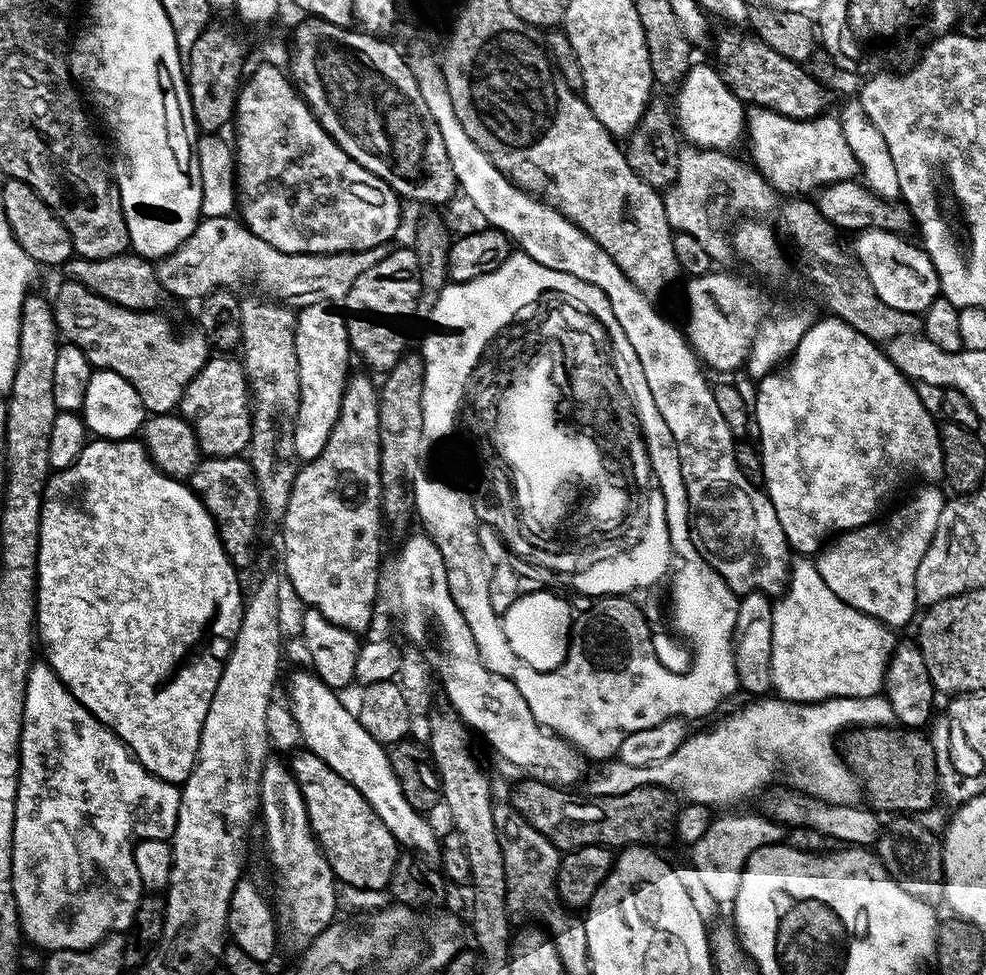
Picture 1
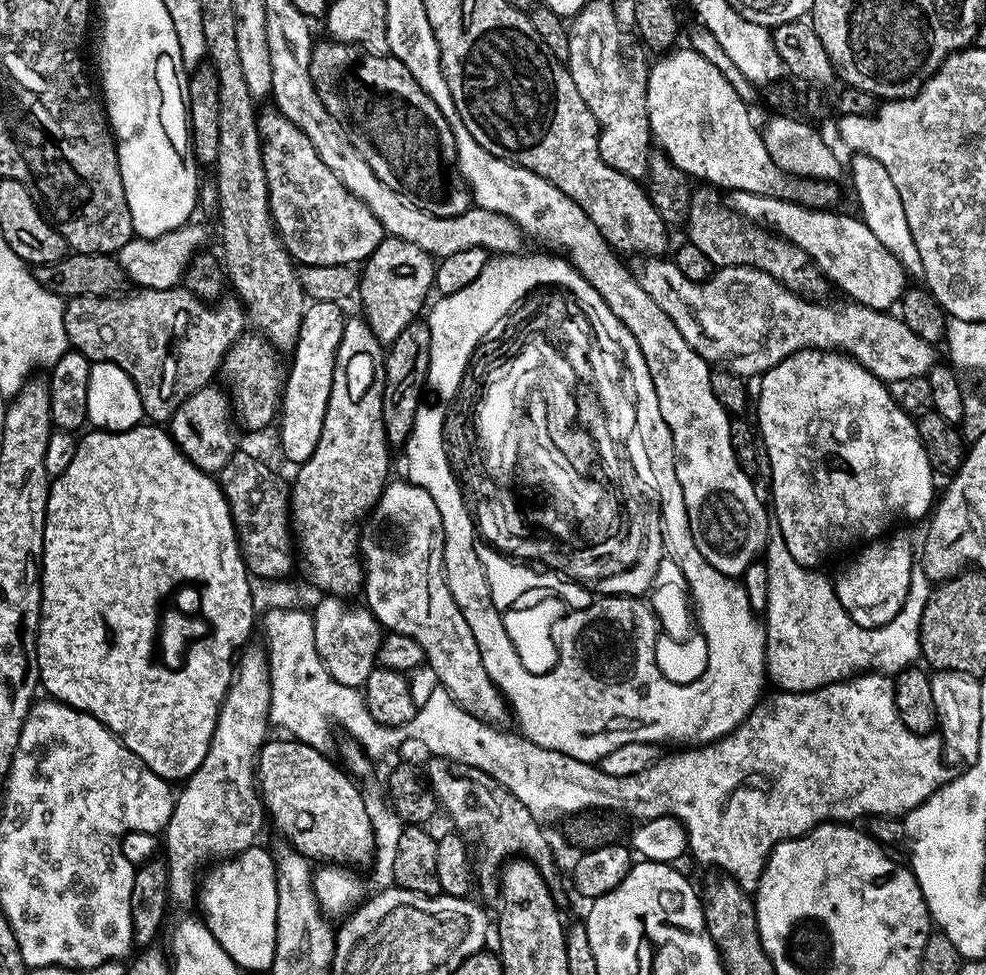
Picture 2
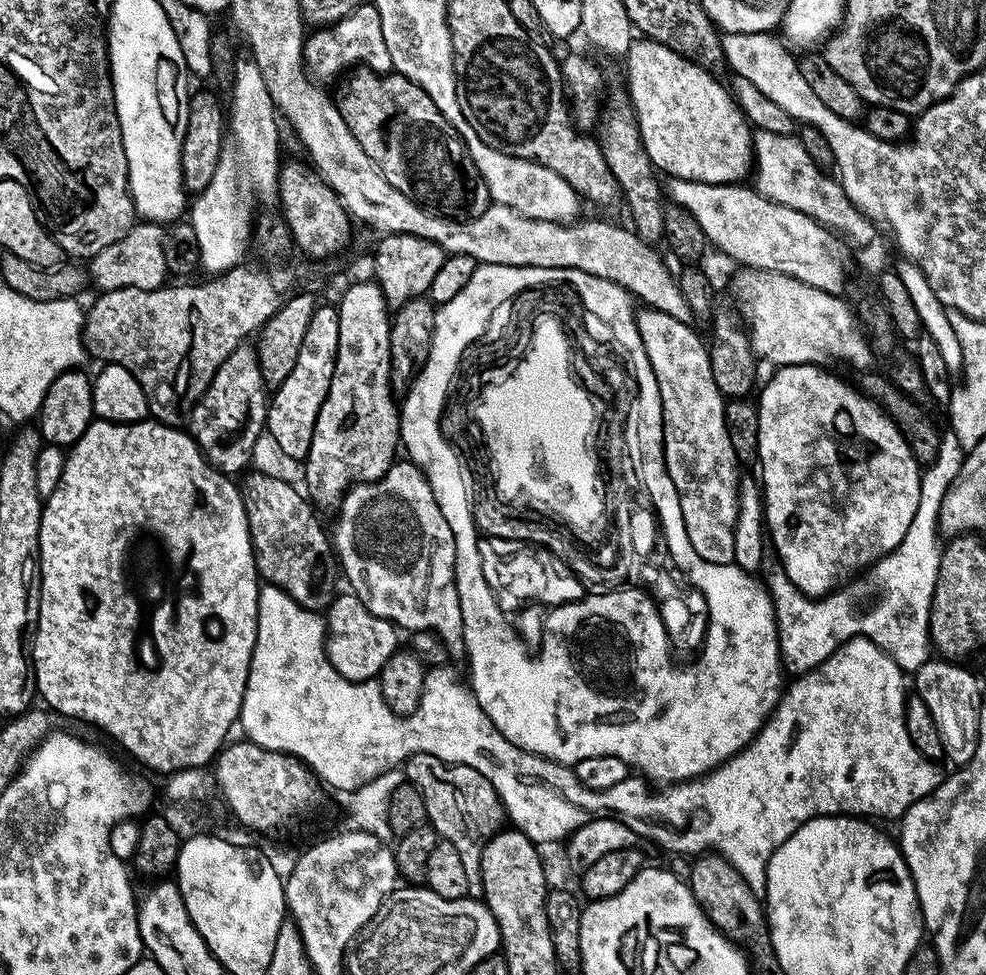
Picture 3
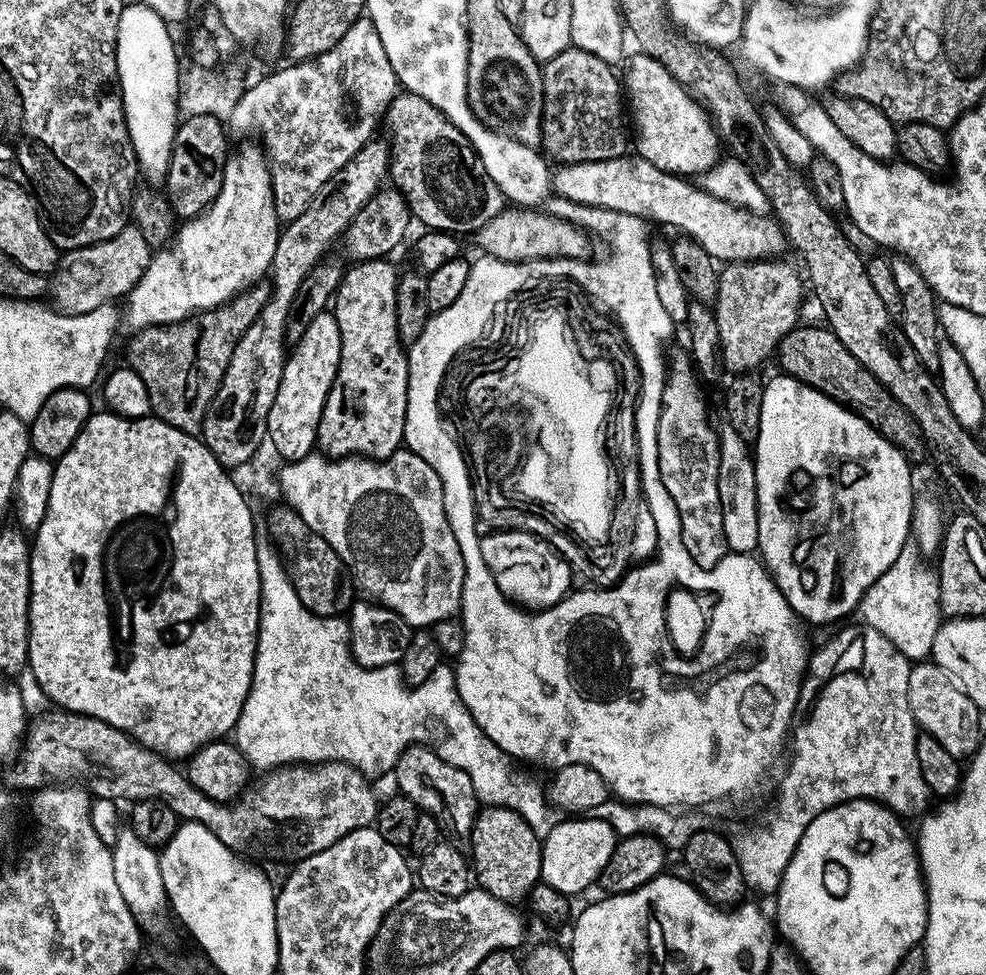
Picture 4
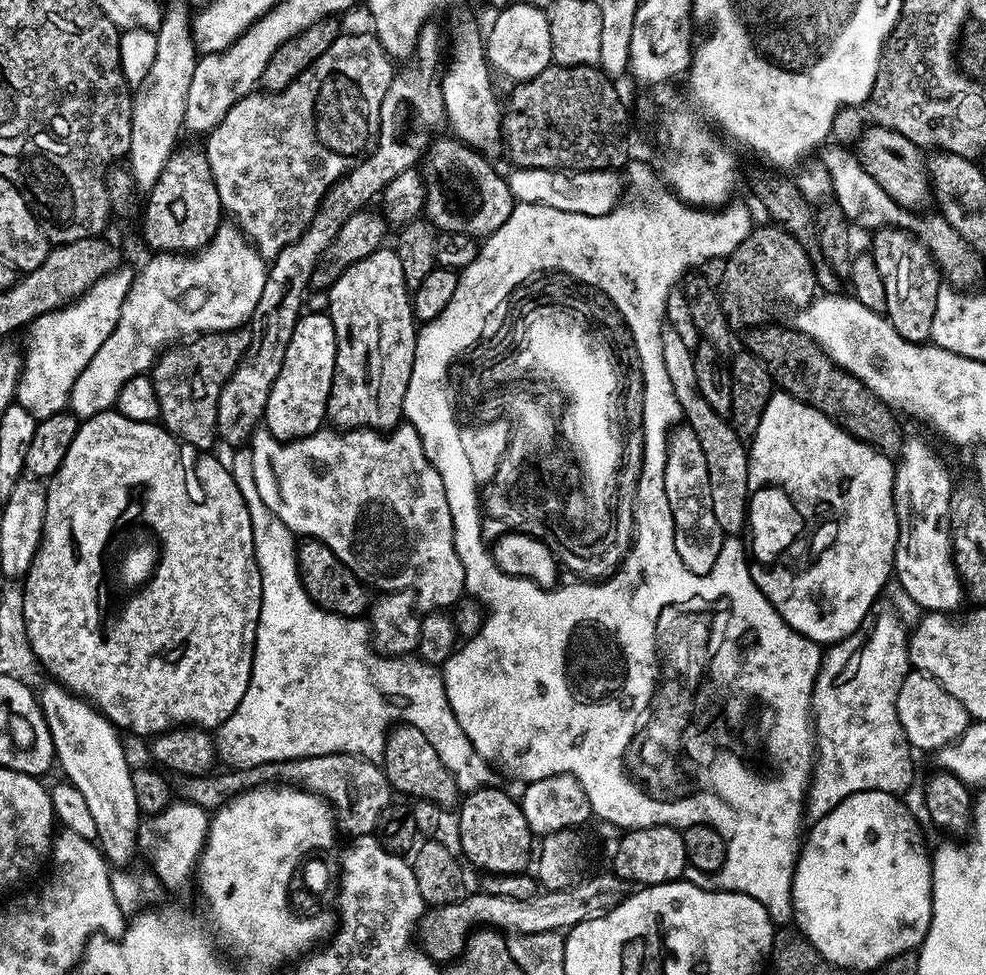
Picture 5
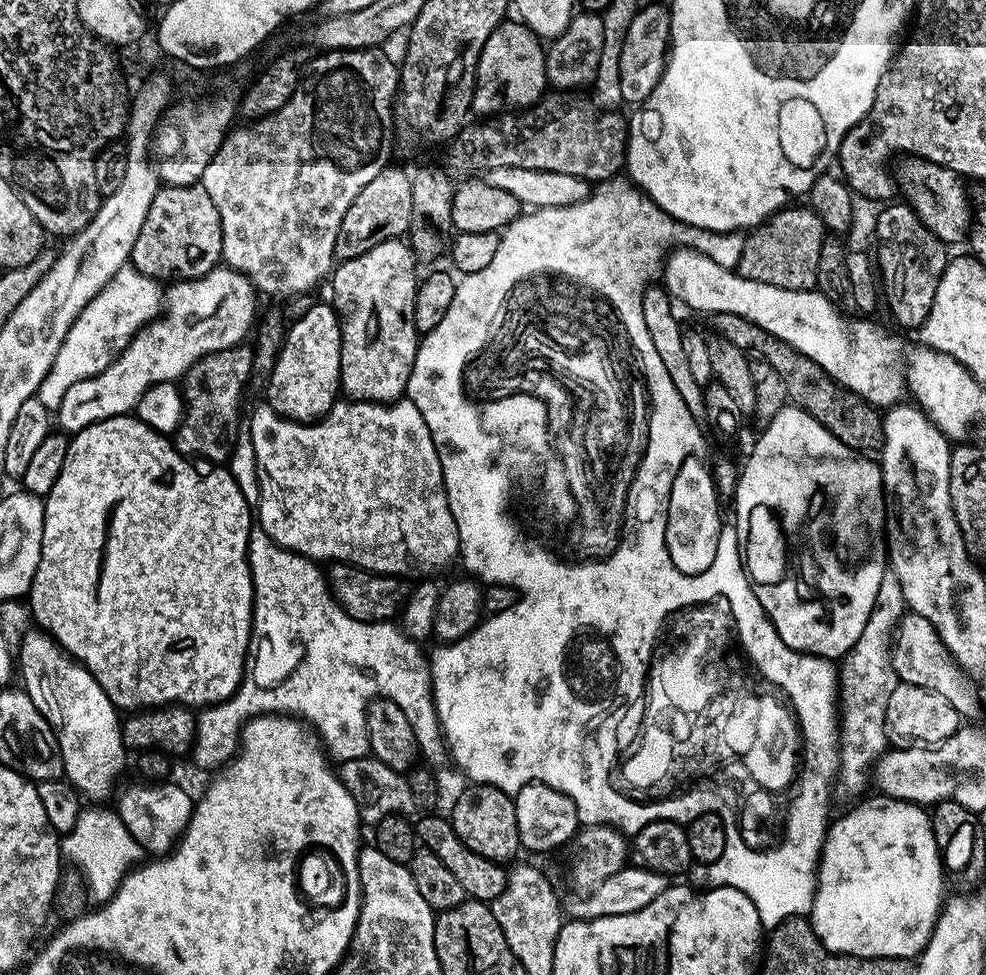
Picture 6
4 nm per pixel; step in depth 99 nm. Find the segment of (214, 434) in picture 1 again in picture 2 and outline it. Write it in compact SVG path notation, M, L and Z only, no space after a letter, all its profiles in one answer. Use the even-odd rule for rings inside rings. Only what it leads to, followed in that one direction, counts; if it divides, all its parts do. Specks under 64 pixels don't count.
M252 330L244 331L224 356L222 376L232 380L230 396L234 401L235 419L252 432L262 431L271 420L273 423L277 419L286 379L286 364L280 360L283 360L281 353L271 342Z

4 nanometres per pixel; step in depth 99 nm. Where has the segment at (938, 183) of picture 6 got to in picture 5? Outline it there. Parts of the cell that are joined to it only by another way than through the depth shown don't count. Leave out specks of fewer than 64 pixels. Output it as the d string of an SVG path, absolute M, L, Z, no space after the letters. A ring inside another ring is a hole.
M881 124L867 125L855 144L855 155L866 174L870 174L870 178L874 178L874 182L878 182L878 186L882 186L882 190L894 198L894 202L909 210L927 209L924 207L928 200L930 204L934 193L928 182L928 161L919 144L910 142L906 134L898 134Z

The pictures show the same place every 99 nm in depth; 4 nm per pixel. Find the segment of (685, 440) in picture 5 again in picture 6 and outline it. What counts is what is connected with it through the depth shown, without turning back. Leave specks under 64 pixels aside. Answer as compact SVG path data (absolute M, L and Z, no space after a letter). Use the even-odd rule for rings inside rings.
M693 458L682 462L682 466L678 466L678 474L674 474L674 486L670 490L670 498L668 499L668 509L676 518L682 518L682 516L709 516L712 519L702 521L700 529L692 536L692 540L696 544L702 543L708 536L708 545L705 548L698 549L696 556L688 557L684 553L684 539L688 536L687 530L680 528L680 526L674 526L670 530L670 538L666 541L666 550L670 554L670 562L674 562L674 566L682 574L690 574L691 576L702 576L711 573L714 554L718 554L718 538L722 527L721 521L716 521L720 516L722 500L717 495L713 473L710 471L709 465L704 465L702 461L703 459Z

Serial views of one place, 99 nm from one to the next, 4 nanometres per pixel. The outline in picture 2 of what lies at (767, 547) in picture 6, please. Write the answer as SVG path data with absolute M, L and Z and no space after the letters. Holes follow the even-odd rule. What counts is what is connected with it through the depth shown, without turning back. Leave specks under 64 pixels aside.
M803 348L801 352L795 352L793 356L786 357L782 362L778 362L775 366L771 368L770 371L763 373L759 377L758 383L760 383L760 397L755 397L754 400L754 408L756 404L756 416L760 419L760 424L758 423L758 436L762 441L764 449L766 450L766 454L768 455L768 471L770 473L770 499L772 498L772 504L770 500L770 508L774 513L774 523L777 524L778 527L782 530L782 538L786 538L786 547L790 549L790 554L794 554L794 558L799 562L799 564L805 566L820 566L820 563L823 562L824 559L827 558L831 552L836 552L839 548L848 548L851 544L856 544L855 546L863 545L865 542L871 542L874 540L879 540L881 537L885 535L889 531L887 530L891 524L896 524L899 520L920 520L923 521L925 517L931 513L934 507L934 501L938 496L938 488L936 492L936 484L932 481L932 476L934 477L934 469L932 463L930 462L930 458L926 454L926 450L922 446L922 438L918 434L918 430L916 429L916 420L913 417L908 417L906 413L904 413L904 408L899 404L898 401L895 400L894 397L888 393L889 385L878 379L874 374L870 374L870 370L866 370L861 366L858 361L852 359L850 356L844 355L843 352L837 352L835 350L825 350L822 348Z

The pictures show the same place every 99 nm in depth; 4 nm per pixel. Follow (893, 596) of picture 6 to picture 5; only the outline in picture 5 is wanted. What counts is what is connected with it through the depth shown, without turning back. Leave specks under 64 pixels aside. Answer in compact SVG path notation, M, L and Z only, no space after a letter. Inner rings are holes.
M877 602L854 634L842 638L823 653L820 673L812 691L816 750L806 789L806 816L809 821L826 818L826 814L830 814L838 802L850 798L850 794L866 790L904 794L911 786L914 748L909 744L898 716L898 692L910 671L908 637L906 625L896 615L891 603Z

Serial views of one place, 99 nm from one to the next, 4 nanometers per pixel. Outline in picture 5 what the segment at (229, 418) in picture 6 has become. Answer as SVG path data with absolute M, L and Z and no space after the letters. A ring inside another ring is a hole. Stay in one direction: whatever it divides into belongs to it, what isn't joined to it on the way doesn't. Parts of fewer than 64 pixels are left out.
M247 327L233 328L231 332L205 332L191 342L181 342L169 347L156 357L150 375L158 394L160 420L163 427L189 449L208 450L212 443L217 443L218 398L222 394L224 383L240 365L251 341L252 333Z

